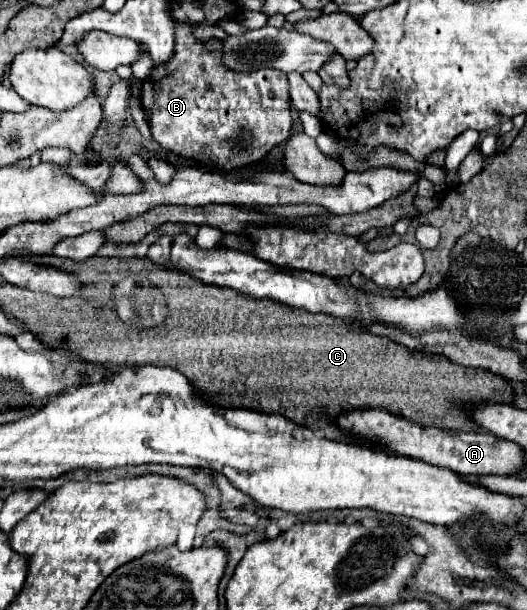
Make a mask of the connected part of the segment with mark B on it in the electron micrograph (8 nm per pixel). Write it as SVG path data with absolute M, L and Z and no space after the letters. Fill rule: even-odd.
M181 23L173 31L173 57L167 63L153 65L141 83L141 105L147 111L149 129L165 151L229 172L263 161L273 147L289 139L293 117L291 105L287 107L291 97L285 73L271 69L245 75L229 73L221 65L221 43L217 39L209 45L199 43L191 35L189 25ZM241 129L251 133L251 140L246 144L237 142Z

